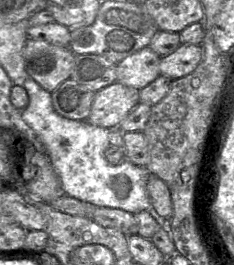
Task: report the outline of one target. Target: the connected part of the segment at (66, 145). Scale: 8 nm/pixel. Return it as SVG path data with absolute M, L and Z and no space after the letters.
M31 77L25 79L23 87L28 93L29 103L19 113L17 126L47 154L64 194L97 206L119 208L131 213L147 210L163 229L170 232L170 218L159 215L148 196L147 183L152 173L127 159L116 165L106 160L105 150L110 145L108 128L61 116L54 110L52 92L45 90Z

